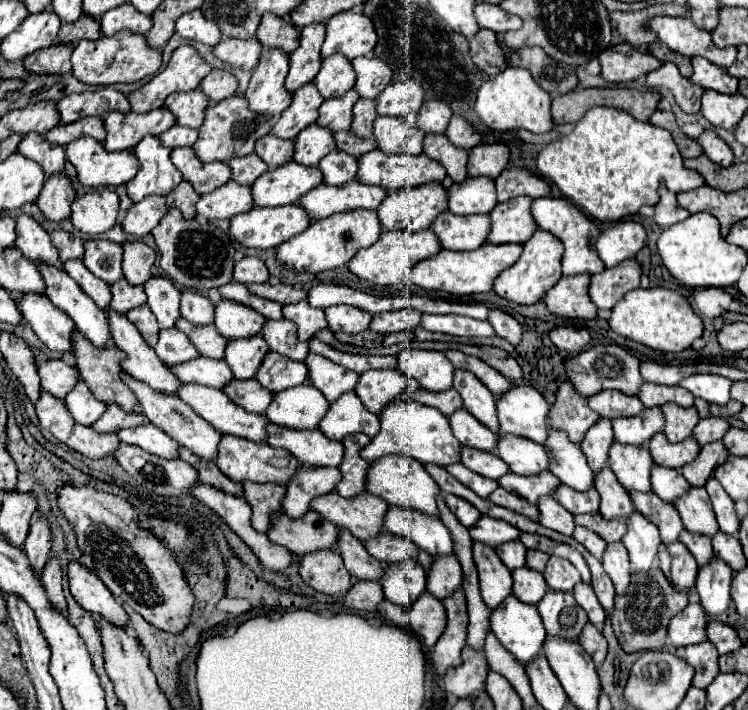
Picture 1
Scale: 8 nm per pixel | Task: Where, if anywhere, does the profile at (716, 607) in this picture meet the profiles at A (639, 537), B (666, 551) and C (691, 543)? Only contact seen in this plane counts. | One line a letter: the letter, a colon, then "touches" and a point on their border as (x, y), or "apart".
A: apart
B: touches (696, 575)
C: touches (707, 562)

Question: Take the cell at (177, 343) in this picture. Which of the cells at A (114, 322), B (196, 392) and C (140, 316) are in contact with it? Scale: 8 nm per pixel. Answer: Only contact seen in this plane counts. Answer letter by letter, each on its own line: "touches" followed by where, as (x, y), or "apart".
A: touches (159, 358)
B: apart
C: touches (157, 337)

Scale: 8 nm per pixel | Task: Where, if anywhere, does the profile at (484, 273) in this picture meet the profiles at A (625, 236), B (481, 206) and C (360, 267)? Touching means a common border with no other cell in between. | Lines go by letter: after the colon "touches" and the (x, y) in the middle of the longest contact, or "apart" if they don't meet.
A: apart
B: apart
C: touches (428, 257)

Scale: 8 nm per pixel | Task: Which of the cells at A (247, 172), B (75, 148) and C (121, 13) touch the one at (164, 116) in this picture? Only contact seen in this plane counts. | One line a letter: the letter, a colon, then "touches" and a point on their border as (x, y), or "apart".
A: apart
B: touches (114, 151)
C: apart

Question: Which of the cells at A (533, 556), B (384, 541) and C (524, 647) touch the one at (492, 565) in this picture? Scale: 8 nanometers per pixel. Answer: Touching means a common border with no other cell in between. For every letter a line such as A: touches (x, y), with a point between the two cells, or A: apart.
A: apart
B: apart
C: touches (502, 601)

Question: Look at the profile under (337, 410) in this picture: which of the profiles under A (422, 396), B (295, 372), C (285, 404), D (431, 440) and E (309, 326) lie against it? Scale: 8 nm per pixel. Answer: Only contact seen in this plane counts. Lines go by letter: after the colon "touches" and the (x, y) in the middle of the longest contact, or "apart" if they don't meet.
A: apart
B: apart
C: touches (323, 416)
D: touches (379, 427)
E: apart

